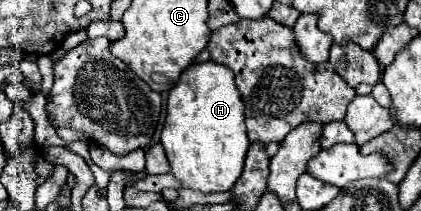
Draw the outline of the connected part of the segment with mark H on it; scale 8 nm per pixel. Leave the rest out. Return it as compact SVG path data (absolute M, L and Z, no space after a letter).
M212 60L188 66L166 102L168 114L162 128L162 146L170 162L170 174L182 188L204 194L230 190L244 168L250 140L244 126L244 104L234 74Z

